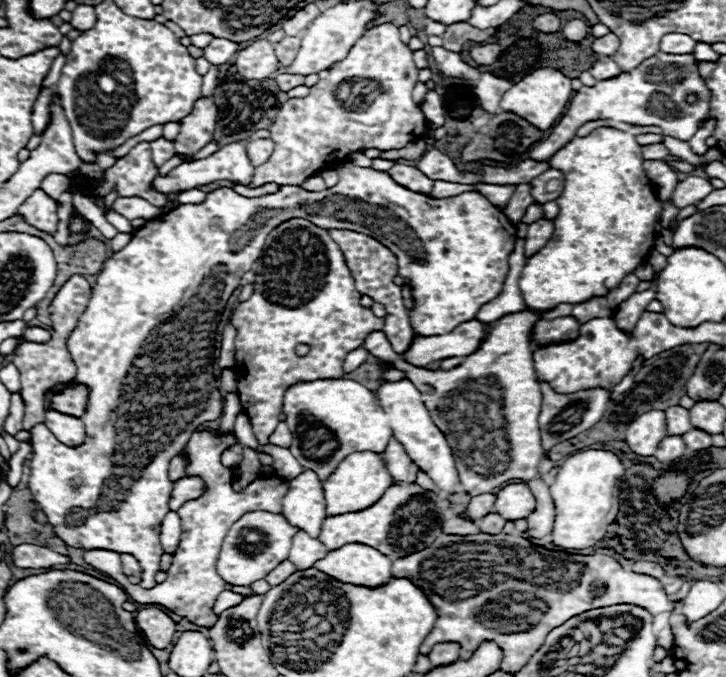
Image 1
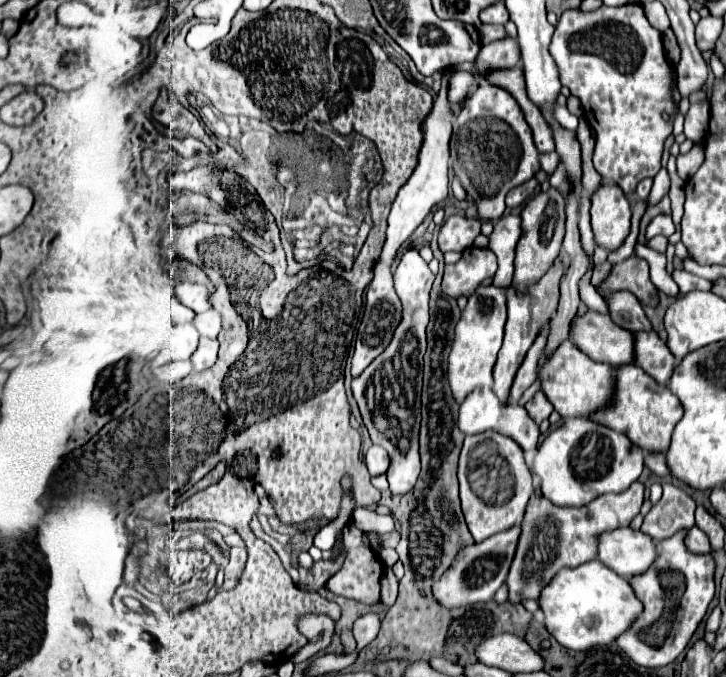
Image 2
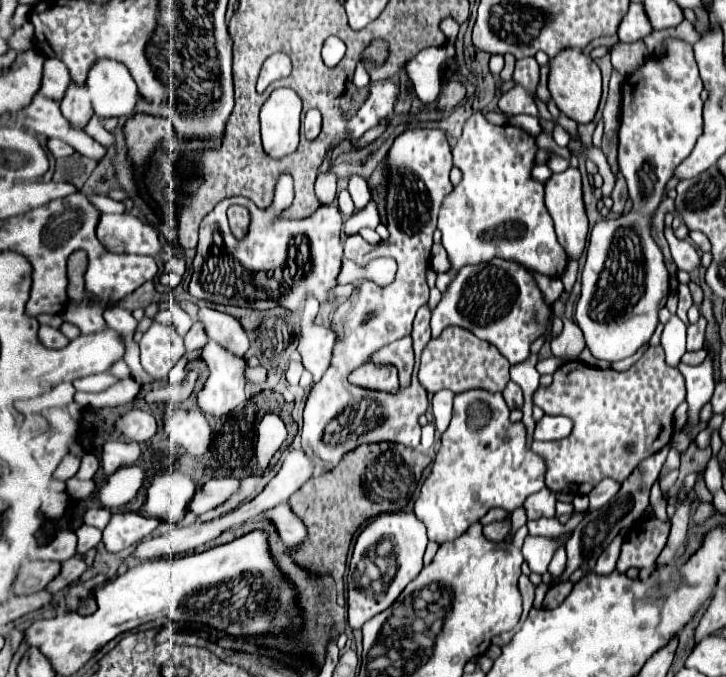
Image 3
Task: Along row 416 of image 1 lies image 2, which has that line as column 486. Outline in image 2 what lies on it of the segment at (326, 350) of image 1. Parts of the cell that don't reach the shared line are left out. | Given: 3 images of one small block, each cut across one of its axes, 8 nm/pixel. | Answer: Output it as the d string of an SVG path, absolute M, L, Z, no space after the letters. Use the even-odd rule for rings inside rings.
M470 248L464 250L464 256L456 264L448 264L444 270L442 290L458 298L460 294L468 296L474 292L482 280L488 280L496 272L496 256L488 248Z

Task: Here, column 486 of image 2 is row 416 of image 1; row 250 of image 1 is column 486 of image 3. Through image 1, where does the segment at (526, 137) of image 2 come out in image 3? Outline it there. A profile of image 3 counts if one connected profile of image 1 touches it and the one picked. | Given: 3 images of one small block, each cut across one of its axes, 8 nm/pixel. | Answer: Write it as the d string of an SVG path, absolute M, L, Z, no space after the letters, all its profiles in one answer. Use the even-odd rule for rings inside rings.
M474 112L462 128L462 136L458 138L452 156L454 166L462 170L460 184L444 198L440 210L440 232L442 244L452 262L450 274L454 276L466 264L488 262L494 256L502 256L506 260L514 260L532 268L540 274L558 278L566 268L566 252L558 244L552 218L544 206L544 184L532 178L532 166L536 158L536 138L524 132L518 126L494 126L490 124L482 112ZM470 390L454 396L454 416L448 430L442 434L442 446L430 466L430 474L424 478L420 496L414 500L414 514L426 524L428 538L436 544L450 542L478 522L490 508L504 508L512 512L522 506L530 494L544 488L546 464L542 456L526 448L526 426L522 422L510 422L510 410L502 394L486 390Z

